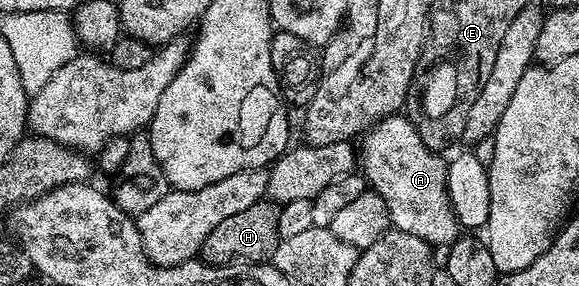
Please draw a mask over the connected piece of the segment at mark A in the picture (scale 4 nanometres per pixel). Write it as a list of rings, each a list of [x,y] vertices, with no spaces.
[[[398,112],[371,126],[361,142],[360,173],[369,189],[384,200],[391,227],[420,236],[420,240],[430,243],[431,247],[449,247],[459,237],[460,227],[446,187],[447,159],[442,159],[441,153],[429,150],[409,118]]]

